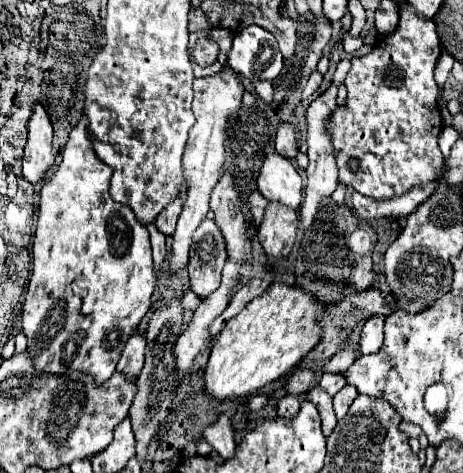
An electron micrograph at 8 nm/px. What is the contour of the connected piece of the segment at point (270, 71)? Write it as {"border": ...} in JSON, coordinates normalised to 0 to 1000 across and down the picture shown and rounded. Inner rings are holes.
{"border":[[[546,51],[508,72],[490,140],[542,173],[590,169],[611,144],[611,118],[585,68]]]}

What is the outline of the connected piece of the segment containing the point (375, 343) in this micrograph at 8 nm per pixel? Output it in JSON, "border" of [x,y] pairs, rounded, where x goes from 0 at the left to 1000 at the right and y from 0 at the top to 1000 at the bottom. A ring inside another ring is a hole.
{"border":[[[810,668],[784,685],[780,715],[775,715],[780,748],[810,748],[810,740],[819,740],[827,732],[827,681],[832,681],[832,672]]]}

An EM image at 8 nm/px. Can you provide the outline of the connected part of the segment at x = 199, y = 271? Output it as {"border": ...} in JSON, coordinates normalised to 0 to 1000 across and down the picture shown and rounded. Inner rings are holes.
{"border":[[[438,465],[417,495],[408,533],[408,600],[430,630],[447,630],[477,600],[477,571],[490,554],[486,503],[460,465]]]}

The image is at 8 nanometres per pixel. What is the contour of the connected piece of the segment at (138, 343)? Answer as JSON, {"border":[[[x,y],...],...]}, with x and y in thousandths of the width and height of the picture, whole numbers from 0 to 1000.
{"border":[[[287,706],[270,727],[270,740],[253,765],[253,786],[279,803],[296,803],[309,778],[309,744],[313,744],[313,710]]]}

